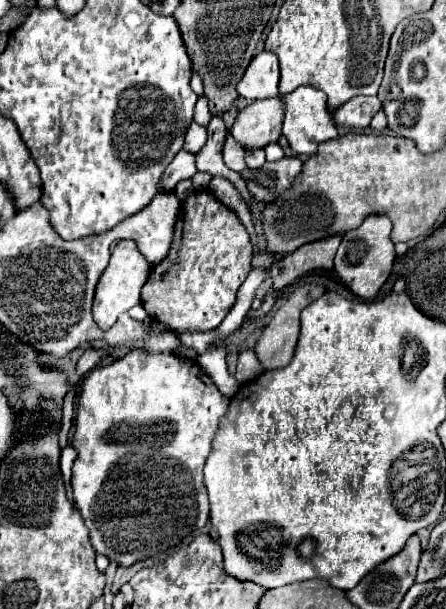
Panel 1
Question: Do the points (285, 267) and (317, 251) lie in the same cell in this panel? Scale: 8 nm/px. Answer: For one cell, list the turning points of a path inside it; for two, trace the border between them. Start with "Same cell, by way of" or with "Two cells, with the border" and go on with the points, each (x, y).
Same cell, by way of (302, 268)

